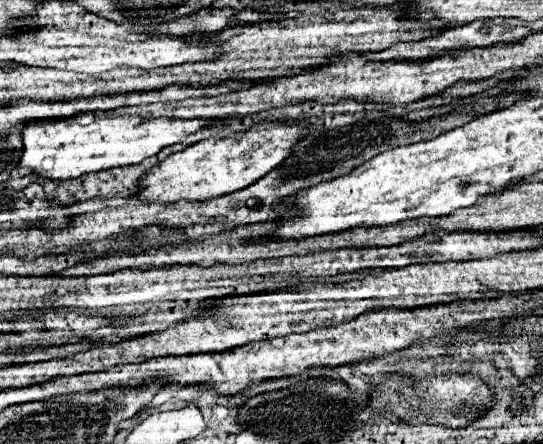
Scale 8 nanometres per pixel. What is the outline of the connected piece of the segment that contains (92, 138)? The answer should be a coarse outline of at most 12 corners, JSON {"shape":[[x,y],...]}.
{"shape":[[213,120],[23,130],[19,166],[67,180],[139,164]]}

